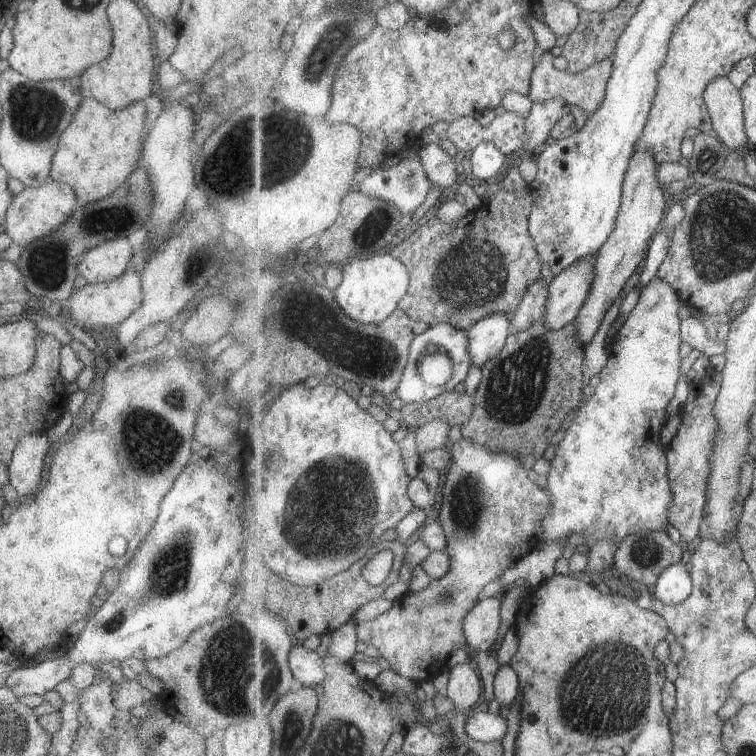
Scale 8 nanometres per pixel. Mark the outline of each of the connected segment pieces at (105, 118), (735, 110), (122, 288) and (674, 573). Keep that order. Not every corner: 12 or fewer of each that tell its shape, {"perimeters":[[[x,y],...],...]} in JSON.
{"perimeters":[[[83,96],[48,178],[82,207],[111,194],[141,150],[144,101]],[[728,76],[705,89],[713,133],[731,150],[750,143],[744,96]],[[140,274],[74,288],[64,315],[93,332],[141,304]],[[683,562],[667,567],[654,587],[665,605],[680,605],[694,589]]]}

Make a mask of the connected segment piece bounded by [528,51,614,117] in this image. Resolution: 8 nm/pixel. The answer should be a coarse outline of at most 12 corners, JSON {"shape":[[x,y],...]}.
{"shape":[[540,52],[529,98],[555,97],[590,117],[605,100],[614,61],[569,74]]}

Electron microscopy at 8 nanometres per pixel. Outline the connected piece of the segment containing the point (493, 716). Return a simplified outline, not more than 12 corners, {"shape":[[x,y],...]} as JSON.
{"shape":[[481,711],[465,722],[472,741],[501,741],[509,722]]}

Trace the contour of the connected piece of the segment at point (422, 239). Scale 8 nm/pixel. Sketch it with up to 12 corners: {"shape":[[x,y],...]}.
{"shape":[[528,187],[389,251],[398,307],[468,330],[513,314],[541,272]]}

